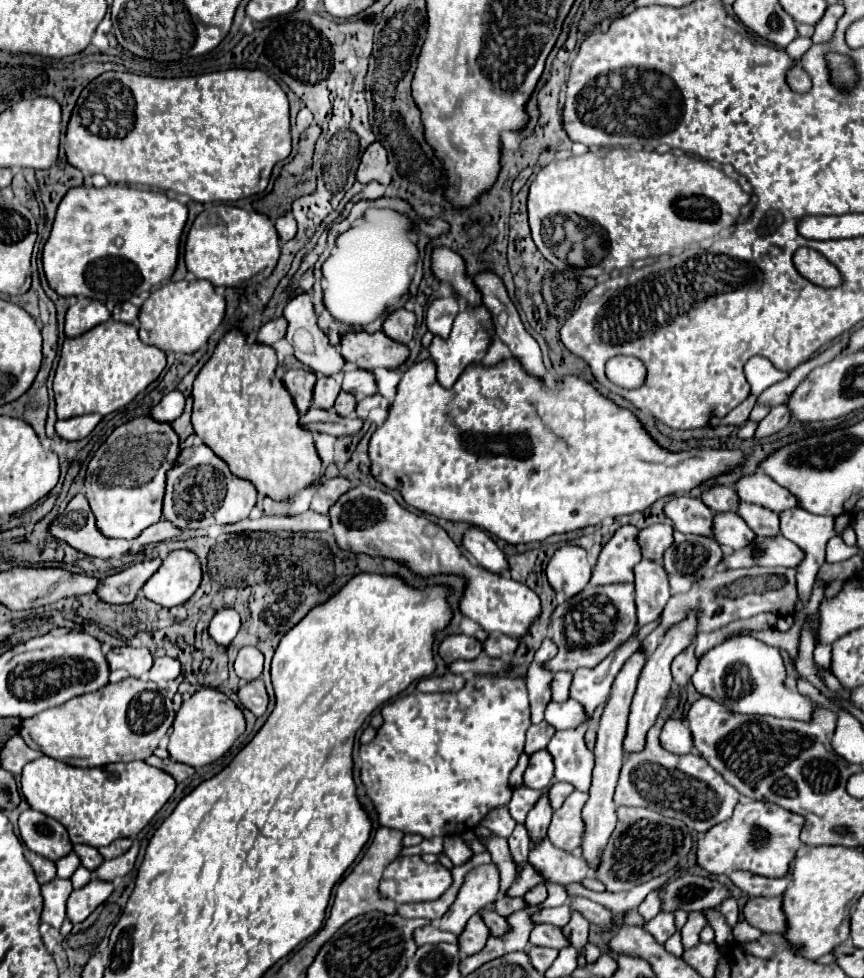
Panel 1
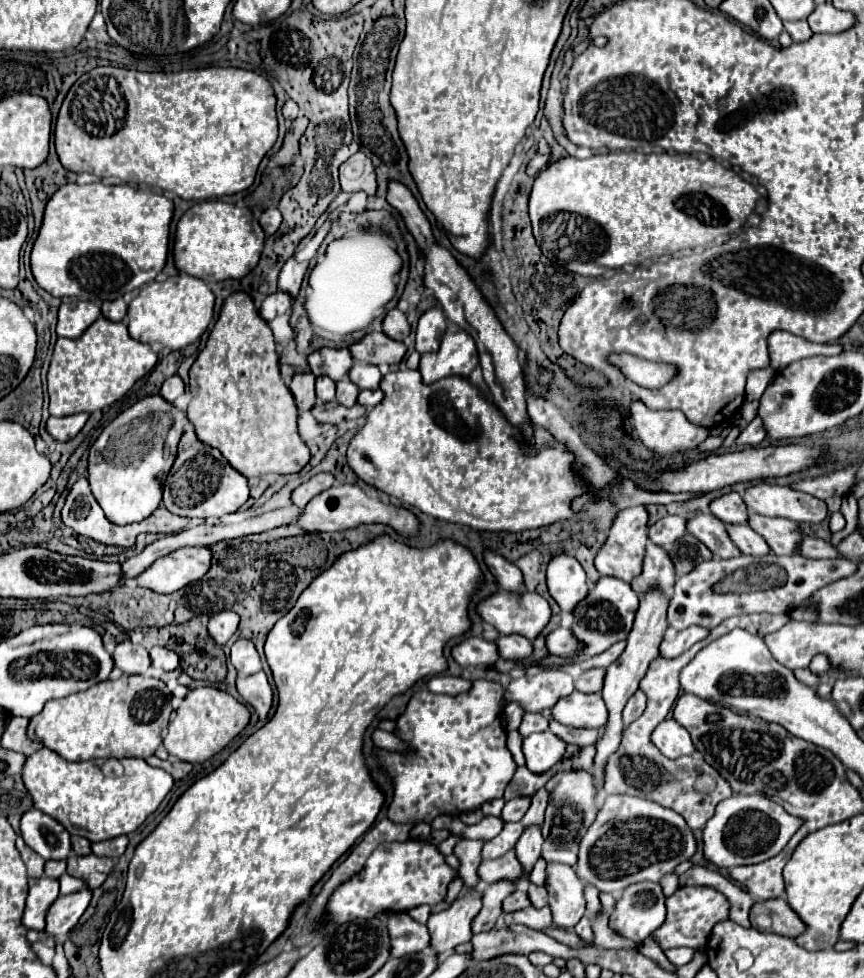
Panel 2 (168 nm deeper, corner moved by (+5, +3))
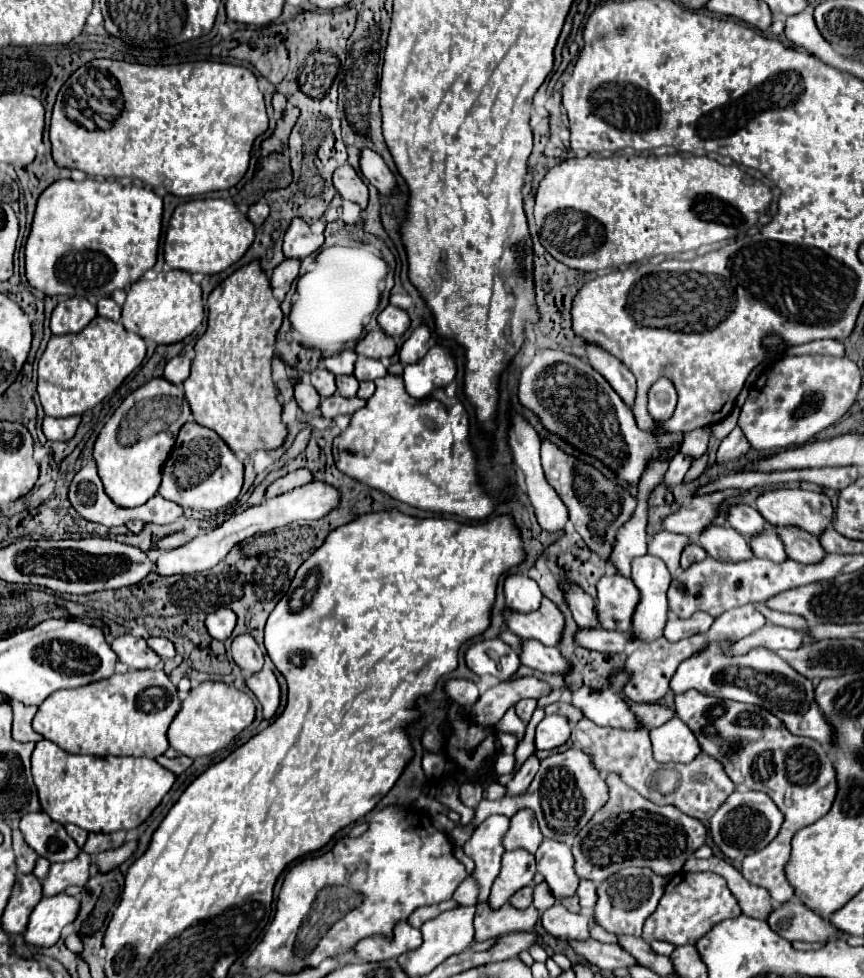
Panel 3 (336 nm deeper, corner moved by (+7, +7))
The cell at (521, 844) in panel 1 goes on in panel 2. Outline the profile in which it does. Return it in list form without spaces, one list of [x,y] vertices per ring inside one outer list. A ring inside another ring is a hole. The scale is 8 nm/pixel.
[[[517,797],[517,799],[507,801],[503,811],[501,811],[503,821],[507,821],[507,823],[509,821],[519,821],[525,815],[525,811],[529,809],[529,805],[531,805],[531,797]]]

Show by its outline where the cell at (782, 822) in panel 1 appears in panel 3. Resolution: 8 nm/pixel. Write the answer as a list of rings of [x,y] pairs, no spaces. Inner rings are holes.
[[[735,791],[717,809],[709,821],[709,831],[715,845],[727,859],[743,859],[749,853],[765,849],[781,831],[785,817],[779,807],[761,791]]]

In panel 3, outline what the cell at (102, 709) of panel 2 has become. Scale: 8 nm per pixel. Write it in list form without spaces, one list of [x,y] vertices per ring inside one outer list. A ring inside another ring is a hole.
[[[117,661],[115,672],[109,679],[49,695],[39,705],[33,729],[67,753],[75,755],[145,756],[155,759],[169,747],[167,727],[179,707],[181,701],[177,699],[177,689],[163,671],[133,671]]]

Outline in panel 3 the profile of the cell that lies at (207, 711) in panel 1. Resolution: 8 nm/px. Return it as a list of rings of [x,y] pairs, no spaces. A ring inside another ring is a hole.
[[[205,681],[189,691],[187,699],[183,701],[179,713],[175,715],[167,731],[167,739],[169,739],[169,745],[181,755],[187,755],[193,759],[211,755],[217,749],[225,747],[247,725],[251,725],[253,717],[255,717],[255,703],[247,693],[237,691],[235,687],[229,687],[225,683]]]

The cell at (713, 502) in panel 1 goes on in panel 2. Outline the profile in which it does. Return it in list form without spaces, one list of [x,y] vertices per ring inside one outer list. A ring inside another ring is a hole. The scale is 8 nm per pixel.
[[[729,493],[729,495],[723,495],[723,497],[715,499],[711,503],[711,513],[727,525],[739,525],[739,523],[749,521],[747,505],[743,503],[739,493]]]

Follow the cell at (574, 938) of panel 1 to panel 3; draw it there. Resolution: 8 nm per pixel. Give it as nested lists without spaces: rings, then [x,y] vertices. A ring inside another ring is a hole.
[[[545,839],[537,849],[535,857],[537,873],[545,877],[545,883],[549,885],[557,903],[577,895],[579,877],[573,873],[573,855],[567,845]]]

